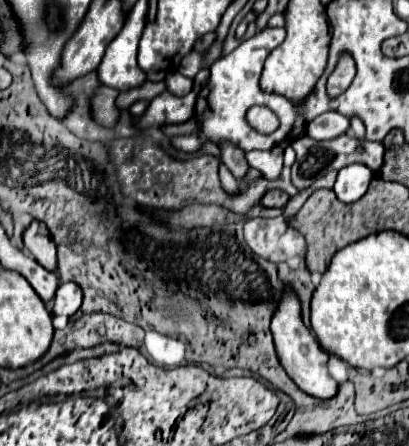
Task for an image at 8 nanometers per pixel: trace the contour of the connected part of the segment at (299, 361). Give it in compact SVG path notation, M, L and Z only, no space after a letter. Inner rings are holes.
M286 290L278 312L272 318L272 334L274 334L274 344L276 344L276 352L278 358L286 370L286 374L298 384L300 390L304 390L306 394L314 396L314 398L332 398L338 392L338 382L328 374L326 362L328 356L322 352L322 348L318 346L318 342L314 340L314 336L310 334L310 330L302 324L300 318L300 302L296 298L296 294L292 290Z

